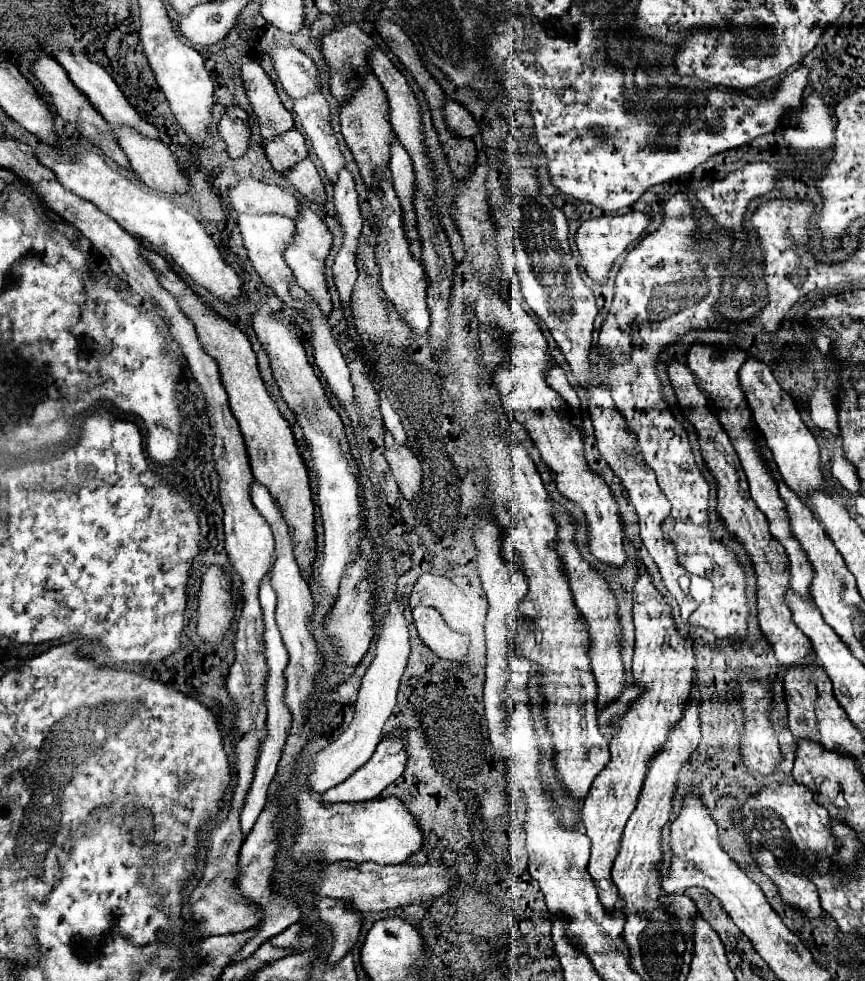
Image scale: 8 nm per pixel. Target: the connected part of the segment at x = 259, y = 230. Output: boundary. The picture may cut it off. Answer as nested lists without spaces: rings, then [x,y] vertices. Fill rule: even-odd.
[[[239,215],[239,229],[243,233],[243,245],[249,253],[249,259],[255,267],[255,271],[261,275],[263,283],[267,287],[271,287],[275,291],[275,295],[291,309],[299,311],[303,315],[305,311],[305,303],[299,299],[293,299],[293,295],[289,293],[291,283],[295,281],[291,267],[285,263],[283,259],[283,251],[289,247],[289,243],[293,241],[293,233],[295,233],[295,223],[289,217],[281,217],[281,215]]]

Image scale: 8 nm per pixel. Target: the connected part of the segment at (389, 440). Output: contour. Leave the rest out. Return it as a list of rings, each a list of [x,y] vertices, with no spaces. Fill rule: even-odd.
[[[389,433],[385,435],[385,459],[391,465],[399,491],[413,505],[417,501],[423,483],[421,463],[417,461],[417,457],[411,453],[409,447],[397,447],[397,443]]]

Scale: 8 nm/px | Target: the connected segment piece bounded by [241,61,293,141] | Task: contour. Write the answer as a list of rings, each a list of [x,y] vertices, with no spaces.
[[[249,61],[243,65],[241,75],[245,81],[247,97],[259,119],[261,135],[267,141],[271,141],[277,135],[293,129],[293,115],[283,107],[273,81],[261,69],[261,65],[255,61]]]

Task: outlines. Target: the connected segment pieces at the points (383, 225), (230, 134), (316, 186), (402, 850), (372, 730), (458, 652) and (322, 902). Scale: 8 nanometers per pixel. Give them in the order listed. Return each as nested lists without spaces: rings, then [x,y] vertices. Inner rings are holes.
[[[385,171],[385,175],[379,177],[379,187],[383,191],[383,197],[377,197],[369,189],[369,203],[371,203],[373,215],[377,219],[377,229],[379,229],[375,255],[377,255],[377,263],[381,265],[381,285],[389,297],[389,301],[395,305],[397,313],[401,315],[401,319],[417,333],[417,337],[425,337],[427,327],[429,327],[429,309],[425,305],[425,271],[423,271],[421,263],[413,261],[413,255],[409,251],[409,243],[403,233],[399,199],[395,197],[389,171]]]
[[[239,107],[227,111],[219,121],[219,135],[227,141],[227,153],[231,159],[239,159],[247,153],[251,141],[251,127],[247,123],[247,113]]]
[[[311,159],[297,163],[285,177],[287,177],[287,183],[293,185],[307,201],[313,201],[313,203],[319,203],[319,205],[325,203],[327,193],[325,193],[323,181],[321,181]]]
[[[301,791],[297,793],[295,801],[299,803],[299,833],[295,837],[295,845],[289,851],[293,861],[299,863],[313,863],[313,861],[325,861],[325,863],[333,863],[333,861],[355,861],[355,863],[365,863],[365,861],[373,861],[373,863],[381,863],[381,865],[397,865],[407,861],[415,851],[419,851],[423,847],[423,833],[415,823],[415,817],[409,813],[409,809],[405,809],[405,803],[401,803],[401,799],[397,797],[379,797],[379,799],[371,799],[365,803],[335,803],[333,807],[325,807],[325,803],[313,799],[309,795],[309,791]]]
[[[393,601],[383,617],[381,633],[377,637],[377,655],[363,677],[359,699],[355,703],[355,717],[351,725],[343,731],[343,735],[335,743],[331,743],[329,747],[325,747],[321,753],[313,757],[313,771],[309,775],[311,791],[325,793],[327,789],[343,783],[349,775],[353,775],[359,767],[363,767],[371,759],[377,743],[383,737],[383,723],[389,719],[395,707],[395,695],[407,659],[409,659],[409,631],[407,631],[405,617],[401,615],[401,607]]]
[[[415,607],[415,625],[423,643],[441,659],[463,661],[469,647],[469,637],[453,631],[433,607]]]
[[[317,897],[315,905],[319,909],[321,921],[333,929],[335,943],[329,955],[329,963],[337,963],[357,943],[363,917],[359,911],[355,911],[351,905],[345,905],[345,901],[339,901],[339,899],[329,899],[329,897],[319,899]]]

